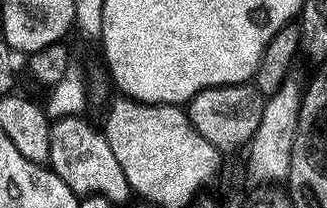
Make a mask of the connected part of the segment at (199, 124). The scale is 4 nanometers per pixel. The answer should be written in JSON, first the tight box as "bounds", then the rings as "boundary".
{"bounds":[187,84,266,156],"boundary":[[[242,84],[240,86],[220,86],[217,90],[204,90],[193,97],[193,101],[188,103],[187,113],[189,119],[193,121],[193,127],[222,155],[229,156],[236,150],[244,151],[252,143],[255,135],[259,132],[259,126],[263,124],[263,114],[265,112],[266,98],[258,92],[256,85]]]}

